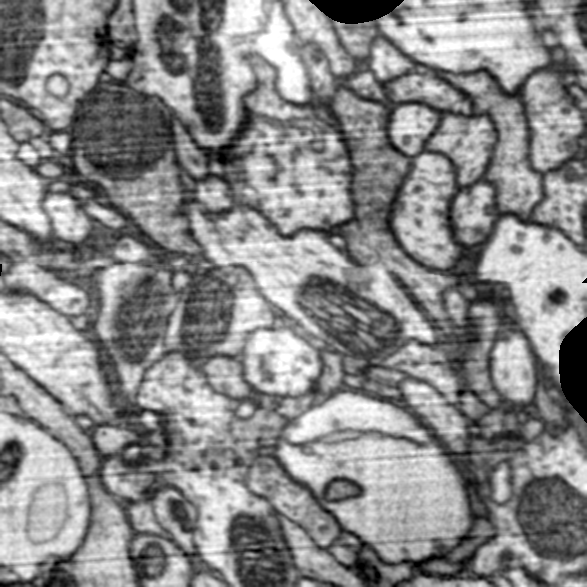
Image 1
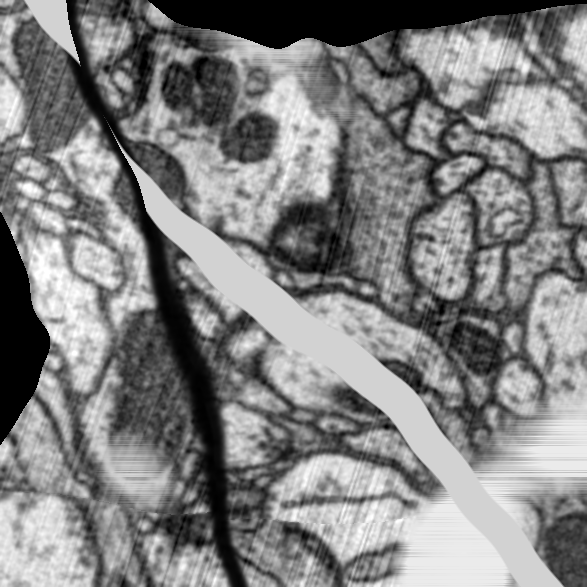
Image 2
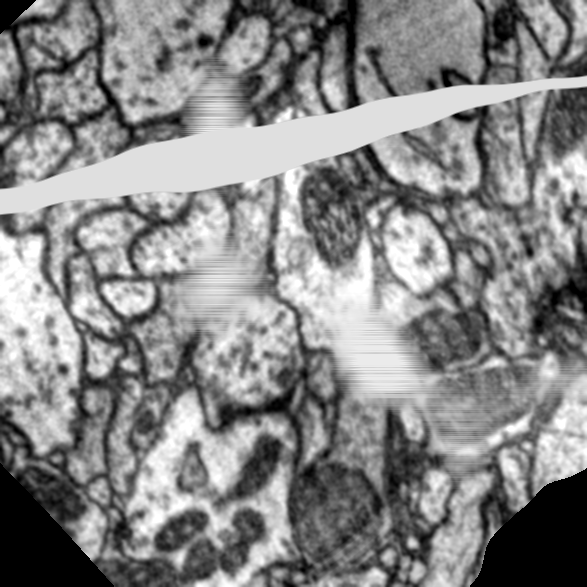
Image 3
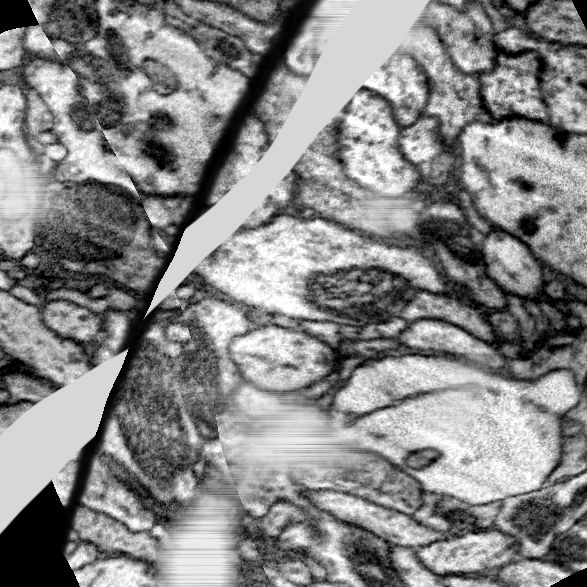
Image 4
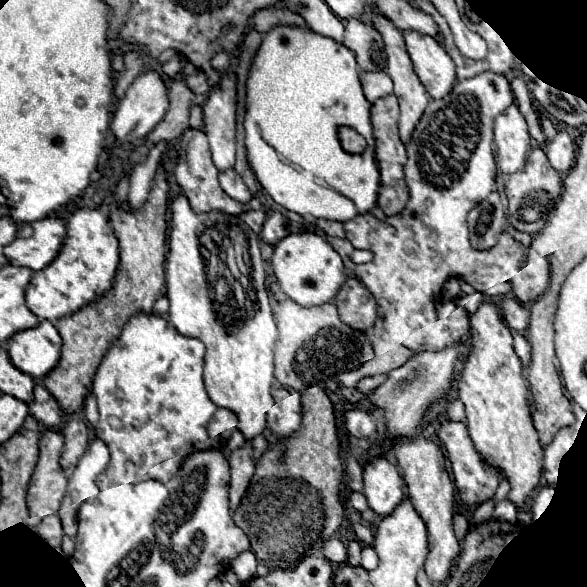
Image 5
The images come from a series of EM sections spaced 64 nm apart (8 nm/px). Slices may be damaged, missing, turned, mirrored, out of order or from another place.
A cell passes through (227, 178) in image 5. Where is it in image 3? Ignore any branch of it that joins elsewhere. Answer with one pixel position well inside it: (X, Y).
(349, 166)

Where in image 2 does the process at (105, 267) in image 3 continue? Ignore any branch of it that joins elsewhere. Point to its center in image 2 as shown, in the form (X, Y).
(494, 190)

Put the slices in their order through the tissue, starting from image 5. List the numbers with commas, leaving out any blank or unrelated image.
5, 1, 3, 4, 2

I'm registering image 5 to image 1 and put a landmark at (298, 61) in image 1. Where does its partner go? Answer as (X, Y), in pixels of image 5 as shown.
(78, 471)

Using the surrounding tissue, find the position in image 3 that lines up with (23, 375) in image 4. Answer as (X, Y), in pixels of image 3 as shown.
(503, 512)

